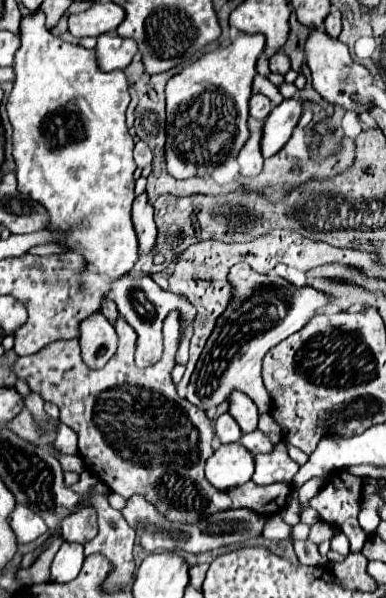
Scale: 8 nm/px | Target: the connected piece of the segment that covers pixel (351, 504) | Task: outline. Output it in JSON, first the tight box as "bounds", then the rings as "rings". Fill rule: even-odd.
{"bounds":[308,468,368,551],"rings":[[[346,468],[342,469],[342,472],[341,470],[335,472],[333,476],[335,475],[338,477],[328,477],[326,485],[318,491],[316,497],[312,497],[308,501],[308,505],[318,511],[320,519],[324,523],[330,523],[332,527],[338,527],[350,539],[350,549],[352,551],[362,551],[364,543],[368,541],[368,533],[358,523],[358,511],[360,511],[360,499],[362,499],[364,479],[352,475]]]}

